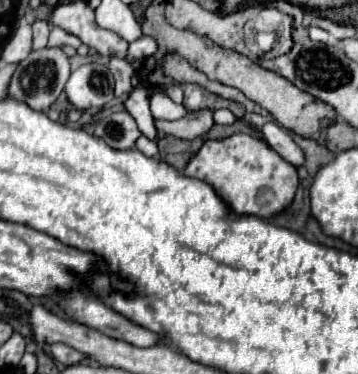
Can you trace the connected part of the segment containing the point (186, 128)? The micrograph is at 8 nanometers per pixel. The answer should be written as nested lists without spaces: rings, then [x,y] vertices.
[[[200,109],[200,111],[192,111],[190,115],[178,121],[156,121],[156,127],[166,135],[192,141],[196,137],[206,135],[214,127],[212,115],[214,115],[212,109]]]

